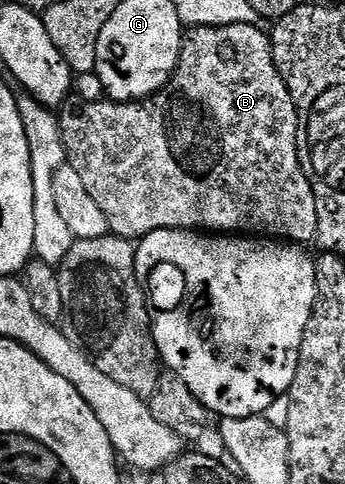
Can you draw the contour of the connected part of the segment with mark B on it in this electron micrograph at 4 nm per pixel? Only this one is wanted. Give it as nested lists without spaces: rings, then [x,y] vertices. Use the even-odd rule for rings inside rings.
[[[229,24],[223,28],[194,28],[192,34],[198,40],[183,43],[182,53],[178,59],[178,68],[174,71],[174,79],[170,81],[168,87],[161,94],[155,95],[153,98],[147,99],[145,102],[99,102],[96,104],[79,103],[79,108],[65,109],[66,117],[62,116],[60,123],[62,126],[62,141],[66,147],[66,163],[72,166],[72,170],[76,170],[76,174],[80,174],[80,182],[84,182],[84,190],[88,190],[88,194],[92,194],[96,206],[100,206],[100,210],[104,210],[104,214],[108,218],[108,226],[113,235],[120,236],[124,240],[131,242],[137,241],[143,236],[147,236],[150,232],[155,232],[161,228],[181,228],[183,230],[209,230],[214,234],[261,234],[266,238],[277,238],[282,242],[293,242],[298,246],[306,246],[317,237],[318,234],[318,215],[316,214],[316,198],[314,191],[310,185],[310,180],[304,174],[302,163],[298,157],[298,111],[292,102],[292,94],[288,90],[288,86],[282,80],[282,75],[278,73],[278,69],[274,67],[274,50],[272,40],[269,35],[266,36],[261,32],[261,27],[253,24]]]

